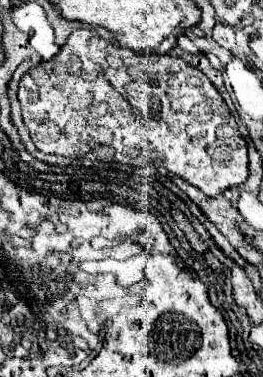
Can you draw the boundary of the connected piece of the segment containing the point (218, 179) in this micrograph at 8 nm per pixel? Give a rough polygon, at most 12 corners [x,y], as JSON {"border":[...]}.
{"border":[[75,29],[17,97],[31,141],[247,179],[221,93],[173,55]]}

